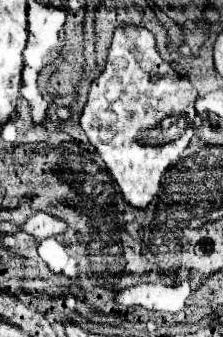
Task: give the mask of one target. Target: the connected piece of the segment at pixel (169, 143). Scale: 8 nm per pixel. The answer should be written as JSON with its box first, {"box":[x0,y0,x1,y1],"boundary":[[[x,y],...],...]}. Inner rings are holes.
{"box":[80,24,198,206],"boundary":[[[124,24],[124,26],[114,28],[106,66],[90,84],[88,100],[80,114],[80,128],[88,136],[90,144],[98,150],[112,178],[118,182],[126,202],[130,202],[132,206],[146,206],[152,202],[152,198],[160,190],[160,180],[164,172],[188,148],[194,136],[196,98],[198,98],[198,92],[192,86],[192,82],[186,76],[180,76],[168,62],[162,60],[156,48],[156,38],[148,28],[134,26],[134,24]]]}

